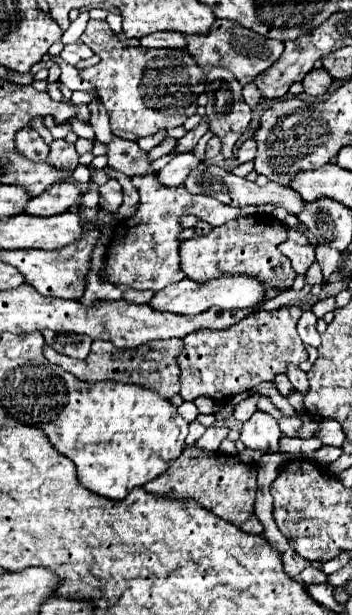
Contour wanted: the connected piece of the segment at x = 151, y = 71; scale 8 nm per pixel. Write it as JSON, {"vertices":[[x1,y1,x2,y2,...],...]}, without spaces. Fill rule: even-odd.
{"vertices":[[94,19,88,21,88,27,80,39,100,57,100,63,82,69,80,77,96,85,98,99,110,115,110,129,116,137,130,141,150,137,162,129,184,125,184,121,196,113,198,95,204,93,204,85,192,81,196,81,196,75,198,81,202,81,202,75,206,73,196,67,196,61,190,55,184,55,184,51,126,47,110,31,106,21],[184,75,190,79,184,79]]}

